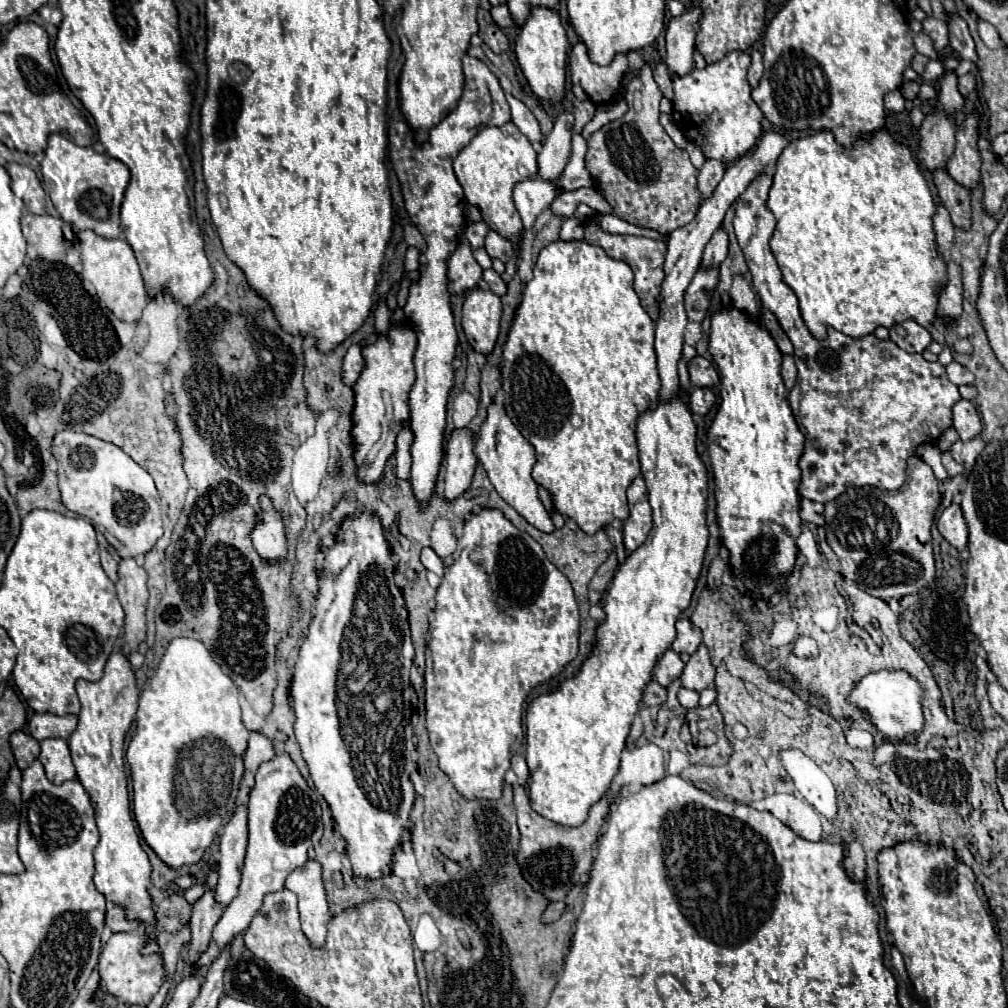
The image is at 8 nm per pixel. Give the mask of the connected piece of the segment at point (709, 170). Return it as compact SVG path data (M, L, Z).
M705 160L705 164L699 170L699 190L703 194L703 200L711 196L711 192L723 178L723 172L725 164L721 164L719 160Z

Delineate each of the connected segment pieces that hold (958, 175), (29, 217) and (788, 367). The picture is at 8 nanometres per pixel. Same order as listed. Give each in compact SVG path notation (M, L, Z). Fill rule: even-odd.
M971 112L957 130L955 152L947 162L947 172L951 174L951 178L967 188L975 188L981 178L977 126L979 126L979 116L977 116L977 112Z
M27 212L21 218L23 236L27 244L35 246L39 256L47 262L65 260L65 238L63 238L63 220L53 218L49 214L37 216Z
M783 354L781 376L783 376L783 380L785 380L785 388L791 390L793 384L795 384L795 378L797 378L797 368L795 368L795 362L793 362L793 356L791 356L791 354Z

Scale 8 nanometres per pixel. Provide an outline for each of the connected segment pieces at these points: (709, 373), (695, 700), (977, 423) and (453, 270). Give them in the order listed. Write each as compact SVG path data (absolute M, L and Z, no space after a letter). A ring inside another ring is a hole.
M695 356L689 360L689 378L695 388L711 388L719 382L717 370L703 356Z
M681 688L679 694L677 694L677 698L679 698L679 704L683 708L687 708L687 710L697 708L697 704L699 704L699 694L693 692L693 690L687 690L687 688Z
M959 400L953 406L953 426L955 428L985 428L981 410L971 400Z
M465 240L459 242L455 252L451 252L449 264L447 264L449 288L455 294L463 294L477 286L477 282L481 280L481 274L483 274L483 270L477 264L477 260L473 258L473 248L469 244L465 244Z

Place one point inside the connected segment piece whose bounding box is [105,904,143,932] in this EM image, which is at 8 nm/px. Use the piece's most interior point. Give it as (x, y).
(115, 919)

